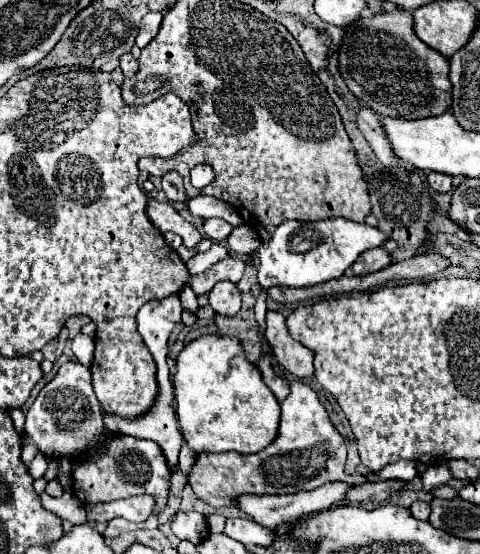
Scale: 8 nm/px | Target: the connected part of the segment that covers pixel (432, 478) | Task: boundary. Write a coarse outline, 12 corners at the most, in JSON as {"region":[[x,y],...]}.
{"region":[[448,462],[429,465],[421,475],[424,492],[453,478]]}

